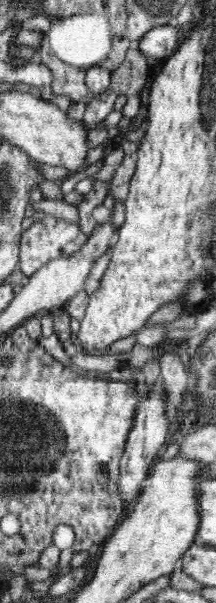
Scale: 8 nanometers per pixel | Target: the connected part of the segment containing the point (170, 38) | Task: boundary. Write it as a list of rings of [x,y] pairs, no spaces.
[[[156,26],[137,42],[137,47],[146,57],[168,58],[174,53],[174,47],[178,47],[178,43],[178,29],[172,26]]]

